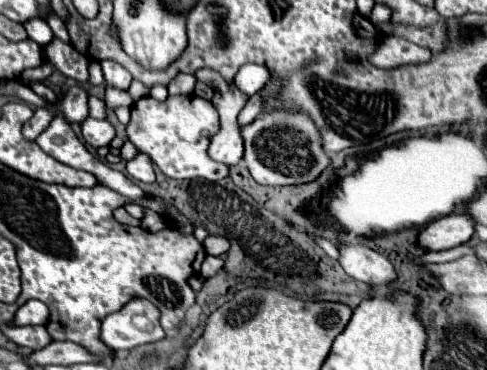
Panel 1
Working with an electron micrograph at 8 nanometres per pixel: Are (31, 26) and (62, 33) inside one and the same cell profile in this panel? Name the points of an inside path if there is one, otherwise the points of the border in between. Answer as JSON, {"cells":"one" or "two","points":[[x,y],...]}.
{"cells":"two","points":[[46,21],[48,23],[48,26],[50,26],[50,28],[52,29],[52,32],[54,33],[55,37]]}

